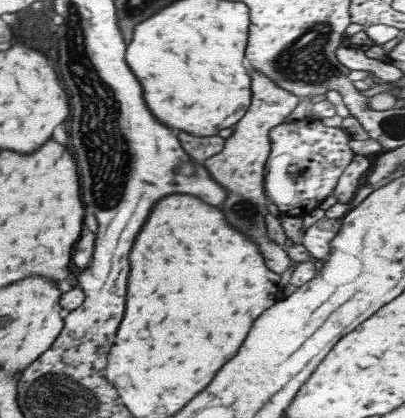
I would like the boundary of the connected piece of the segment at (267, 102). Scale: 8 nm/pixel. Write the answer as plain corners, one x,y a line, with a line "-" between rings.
249,71
251,101
246,112
232,125
231,135
224,139
223,147
219,153
211,155
207,161
203,161
203,167
211,177
215,177
215,183
227,191
227,197
221,203
221,213
225,215
225,221
235,227
243,229
241,235
249,237
257,249
261,251
261,257
265,259
265,267
276,274
289,269
290,260
281,246
277,246
265,233
265,215
269,203
264,194
264,163
267,161
269,148
269,133
276,125
283,123
283,119
289,115
301,100
289,91
277,87
277,83
269,81
265,75
259,75
255,71

